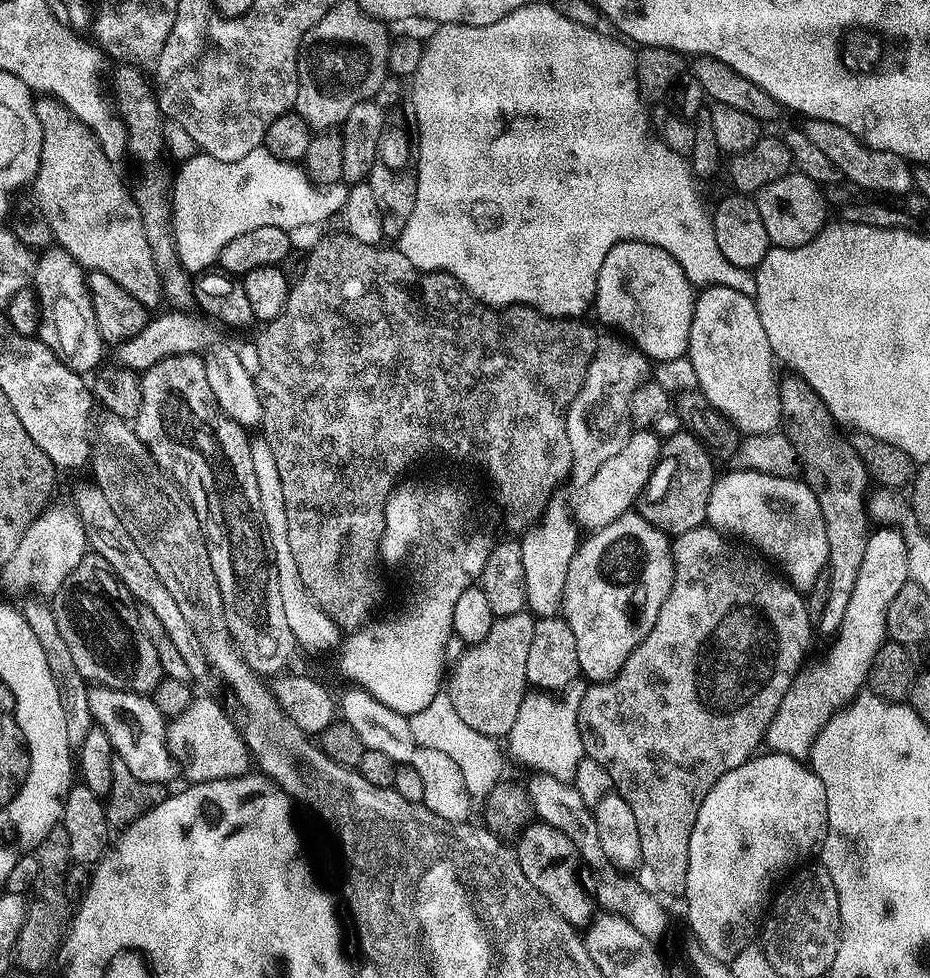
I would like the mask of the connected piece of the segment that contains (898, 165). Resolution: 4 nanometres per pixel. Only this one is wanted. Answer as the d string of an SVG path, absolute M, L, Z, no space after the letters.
M805 119L803 123L803 136L808 138L814 146L818 146L818 150L822 150L826 158L830 158L837 173L848 184L857 189L865 188L868 192L893 192L896 196L902 195L903 192L913 191L909 161L903 160L901 156L866 147L861 140L854 138L854 134L850 134L850 130L842 126L834 126L834 122Z

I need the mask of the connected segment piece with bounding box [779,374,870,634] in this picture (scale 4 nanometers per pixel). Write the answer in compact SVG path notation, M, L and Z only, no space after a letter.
M788 374L785 380L783 377L779 385L782 431L796 451L802 479L810 486L814 498L818 498L818 510L822 510L822 522L826 522L830 594L826 598L826 610L820 616L818 628L832 634L840 627L846 602L858 576L858 566L862 564L862 554L866 554L870 517L864 490L870 485L870 477L858 454L854 454L851 439L832 417L826 402L814 394L812 387L795 374Z

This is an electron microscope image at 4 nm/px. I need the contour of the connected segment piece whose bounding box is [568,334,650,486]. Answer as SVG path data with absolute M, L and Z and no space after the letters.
M616 334L608 335L612 336L601 335L597 339L594 358L586 370L582 390L578 390L578 394L568 411L568 433L570 434L570 450L572 451L570 480L576 483L576 486L590 482L590 478L594 478L594 474L598 474L598 466L602 466L602 462L606 462L609 458L614 458L614 454L618 454L622 450L622 446L628 444L628 437L634 431L628 418L628 403L634 390L638 390L638 386L645 383L650 372L648 357L635 344Z

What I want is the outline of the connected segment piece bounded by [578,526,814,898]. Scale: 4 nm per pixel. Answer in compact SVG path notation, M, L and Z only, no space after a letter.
M711 526L686 530L686 534L675 537L671 545L674 576L670 592L666 594L666 600L658 610L658 618L650 634L642 638L642 642L630 654L630 658L626 658L622 670L618 670L613 680L592 682L585 687L582 702L578 706L578 734L582 738L585 757L593 759L605 768L612 779L613 789L630 805L630 810L634 813L634 819L638 822L638 842L642 842L643 867L648 867L656 876L664 876L660 880L661 886L670 895L680 898L686 890L684 875L690 862L690 834L694 818L698 818L698 810L708 791L718 782L718 778L751 760L757 751L756 746L759 742L761 744L768 724L776 716L786 690L790 688L801 668L805 667L804 655L812 644L814 621L808 616L805 597L797 592L787 579L779 575L771 576L762 565L755 564L748 556L743 556L735 548L737 545L723 532L718 532Z

